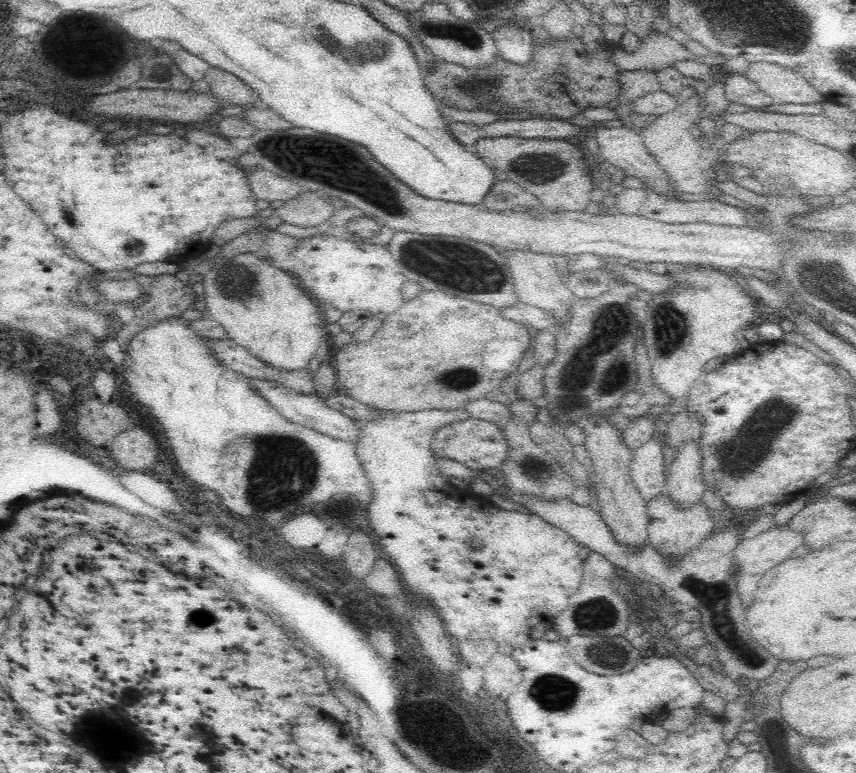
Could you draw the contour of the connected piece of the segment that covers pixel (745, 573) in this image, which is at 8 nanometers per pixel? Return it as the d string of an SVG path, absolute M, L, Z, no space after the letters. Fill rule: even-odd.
M772 525L767 531L752 538L742 538L738 546L734 548L733 555L737 559L737 589L744 606L749 606L754 600L754 592L758 590L760 579L766 570L774 568L782 560L786 560L798 546L803 546L801 532L790 530L787 525Z

